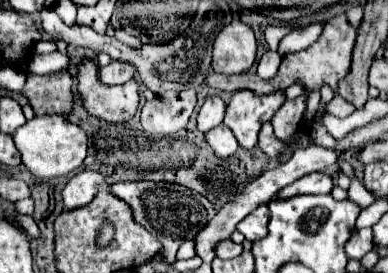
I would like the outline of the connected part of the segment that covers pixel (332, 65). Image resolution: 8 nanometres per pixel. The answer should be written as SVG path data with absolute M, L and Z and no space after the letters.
M336 16L336 18L332 18L330 22L324 24L324 30L322 30L320 38L312 46L308 46L306 50L300 50L300 52L286 54L282 58L282 64L280 64L280 70L278 70L276 78L262 80L258 74L222 76L222 74L212 72L204 80L204 84L214 88L214 90L222 90L222 92L238 92L242 88L248 88L248 90L252 90L258 96L266 96L266 94L272 94L272 92L278 92L278 90L286 90L294 82L300 84L306 92L320 90L322 84L328 84L332 90L338 90L338 80L342 80L342 76L346 76L346 72L350 72L354 40L356 40L356 30L350 26L346 16Z

